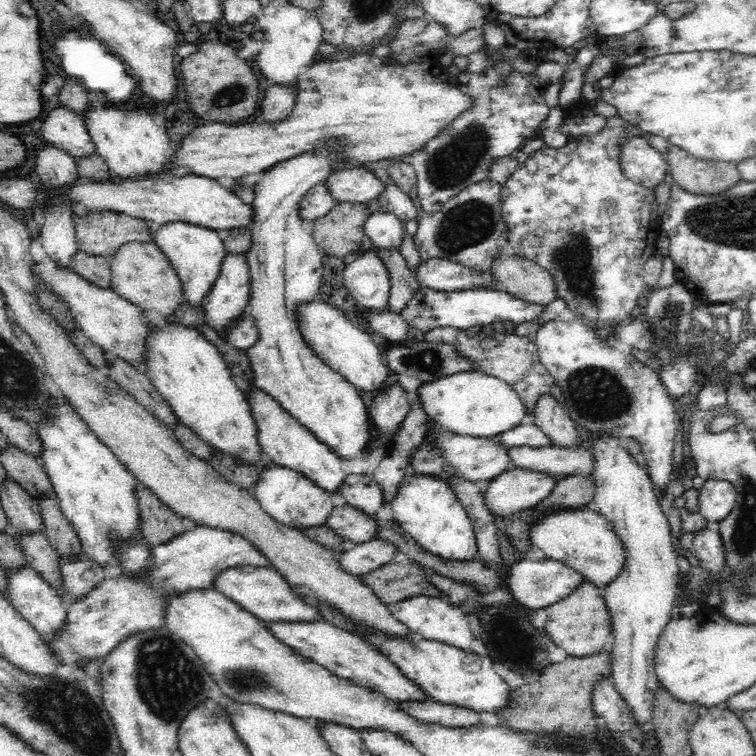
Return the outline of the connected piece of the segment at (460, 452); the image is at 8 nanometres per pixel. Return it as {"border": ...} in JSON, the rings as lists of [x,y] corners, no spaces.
{"border":[[[442,427],[436,428],[436,432],[434,432],[434,434],[432,434],[432,438],[430,438],[430,444],[427,444],[427,442],[425,442],[425,436],[424,436],[424,442],[422,442],[422,446],[420,446],[420,448],[418,448],[418,452],[416,452],[416,454],[414,454],[414,456],[412,456],[412,458],[410,458],[410,463],[412,463],[413,468],[414,468],[414,474],[430,474],[431,476],[434,477],[440,477],[440,479],[448,482],[449,484],[449,480],[454,477],[455,473],[460,474],[463,477],[466,477],[466,479],[468,480],[472,480],[472,481],[477,481],[477,480],[492,480],[492,478],[496,478],[498,476],[500,476],[500,474],[503,474],[504,472],[507,472],[508,470],[513,470],[515,468],[514,465],[514,461],[512,461],[512,459],[510,459],[510,453],[508,453],[509,448],[502,445],[502,443],[500,443],[500,435],[496,435],[495,437],[490,437],[490,438],[482,438],[482,437],[473,437],[473,436],[464,436],[464,435],[460,435],[460,434],[454,434],[450,431],[446,431],[445,429],[443,429]]]}

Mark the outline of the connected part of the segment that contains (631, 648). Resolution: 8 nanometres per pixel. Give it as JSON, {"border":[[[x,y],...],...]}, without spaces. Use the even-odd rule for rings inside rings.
{"border":[[[597,436],[592,441],[592,453],[594,453],[595,468],[593,477],[596,483],[596,494],[593,501],[596,502],[598,506],[598,512],[610,523],[610,526],[616,531],[619,539],[622,541],[624,556],[622,568],[617,572],[615,577],[612,577],[604,586],[605,589],[605,603],[608,607],[608,612],[610,617],[612,617],[612,666],[613,666],[613,678],[612,682],[615,684],[615,688],[618,693],[621,694],[622,699],[628,702],[628,705],[633,709],[635,713],[636,721],[640,721],[642,724],[650,725],[650,720],[654,714],[654,692],[661,687],[658,682],[657,676],[655,675],[654,665],[655,665],[655,650],[658,637],[662,634],[664,627],[667,622],[670,622],[672,618],[672,612],[675,608],[676,592],[678,592],[678,578],[680,572],[678,571],[678,565],[676,564],[676,554],[674,553],[674,546],[672,546],[672,528],[670,528],[670,523],[668,522],[668,517],[666,513],[662,510],[660,506],[659,496],[657,494],[656,488],[653,486],[652,479],[648,475],[648,470],[638,467],[634,462],[634,459],[628,454],[625,448],[622,448],[618,443],[619,438],[614,438],[613,436]],[[604,438],[610,439],[610,442],[606,444],[601,440]]]}

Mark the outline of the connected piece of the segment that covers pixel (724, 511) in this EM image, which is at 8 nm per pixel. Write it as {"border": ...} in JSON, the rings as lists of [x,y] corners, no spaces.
{"border":[[[708,479],[699,489],[699,511],[707,522],[722,522],[734,508],[736,491],[726,480]]]}

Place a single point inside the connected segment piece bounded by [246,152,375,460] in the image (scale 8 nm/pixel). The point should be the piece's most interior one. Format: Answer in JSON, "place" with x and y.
{"place":[285,263]}

